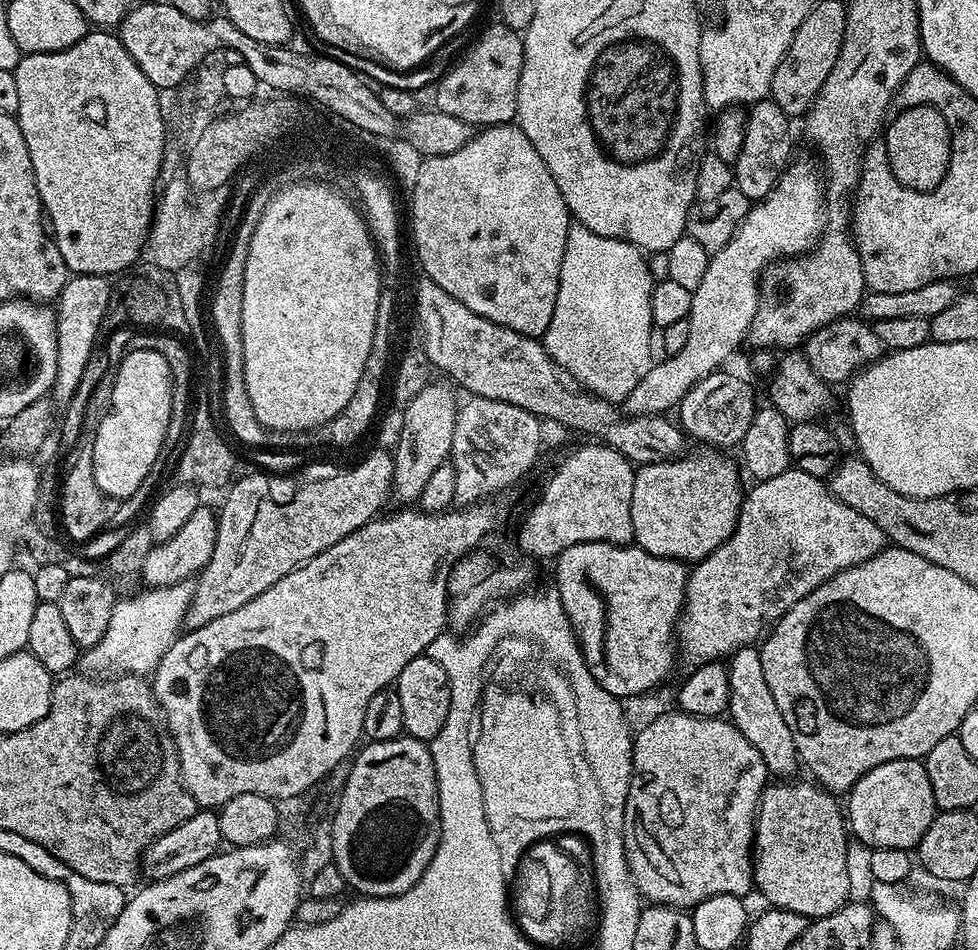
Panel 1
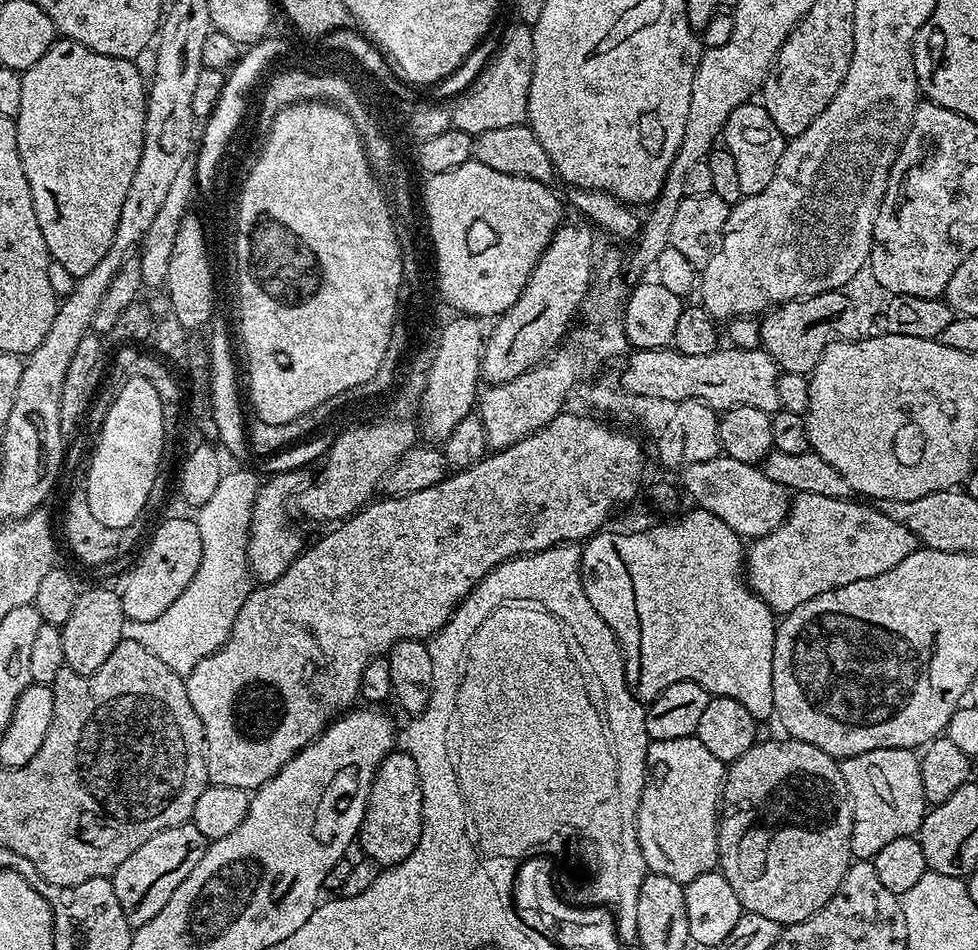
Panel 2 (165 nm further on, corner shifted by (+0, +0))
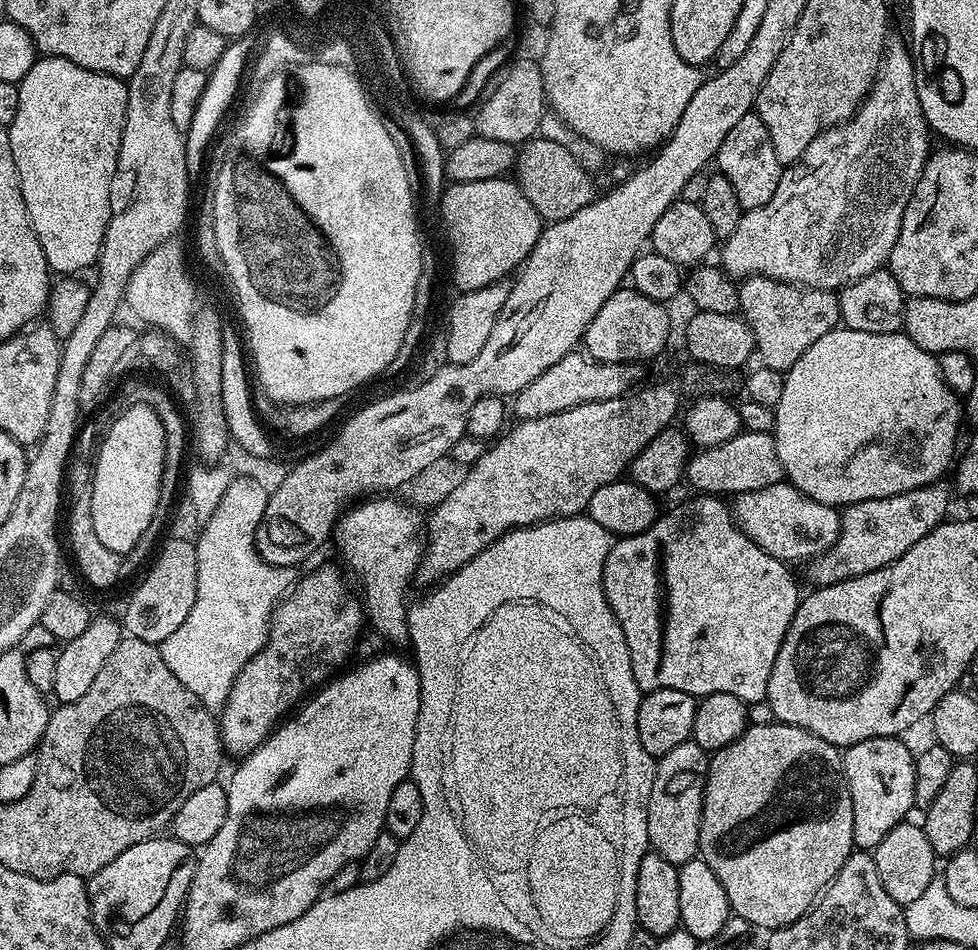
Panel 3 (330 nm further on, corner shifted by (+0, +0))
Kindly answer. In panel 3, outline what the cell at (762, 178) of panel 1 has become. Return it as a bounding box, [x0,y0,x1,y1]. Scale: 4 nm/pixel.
[715,111,782,209]

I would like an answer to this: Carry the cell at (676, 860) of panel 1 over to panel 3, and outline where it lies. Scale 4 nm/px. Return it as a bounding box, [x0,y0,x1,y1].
[648,738,708,866]

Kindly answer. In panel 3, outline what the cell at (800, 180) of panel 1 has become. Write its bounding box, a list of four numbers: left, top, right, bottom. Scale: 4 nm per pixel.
[722,43,930,290]

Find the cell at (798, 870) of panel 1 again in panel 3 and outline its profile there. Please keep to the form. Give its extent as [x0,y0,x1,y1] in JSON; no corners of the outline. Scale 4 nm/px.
[698,722,854,930]

